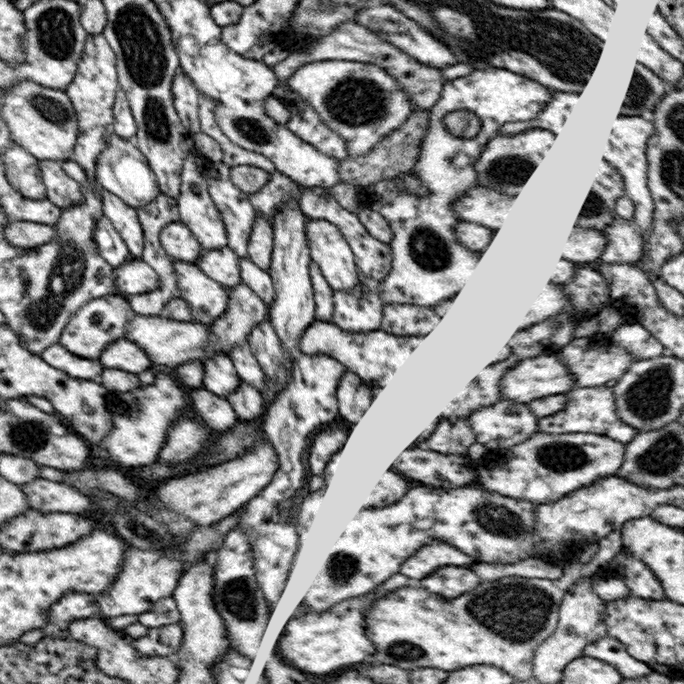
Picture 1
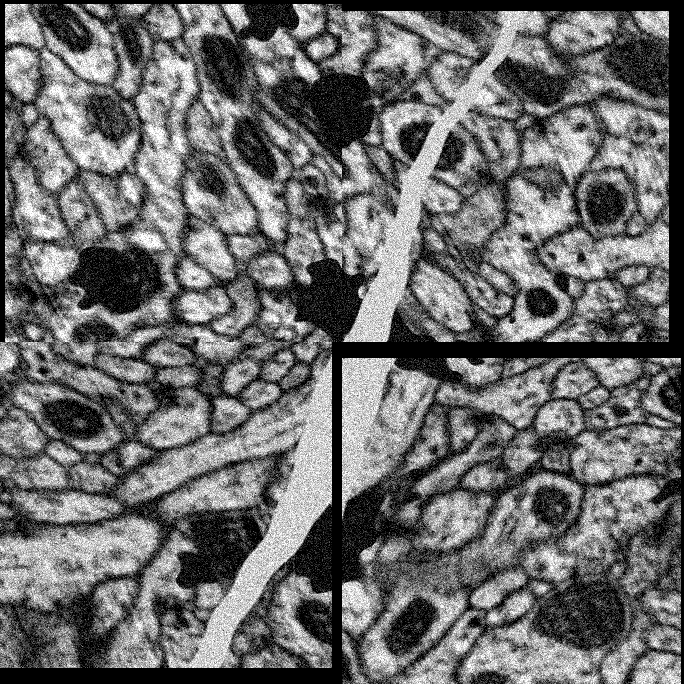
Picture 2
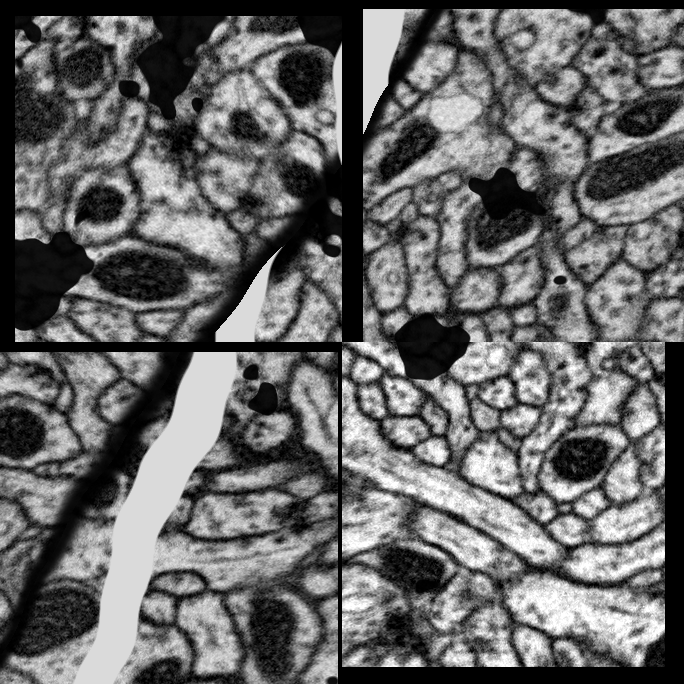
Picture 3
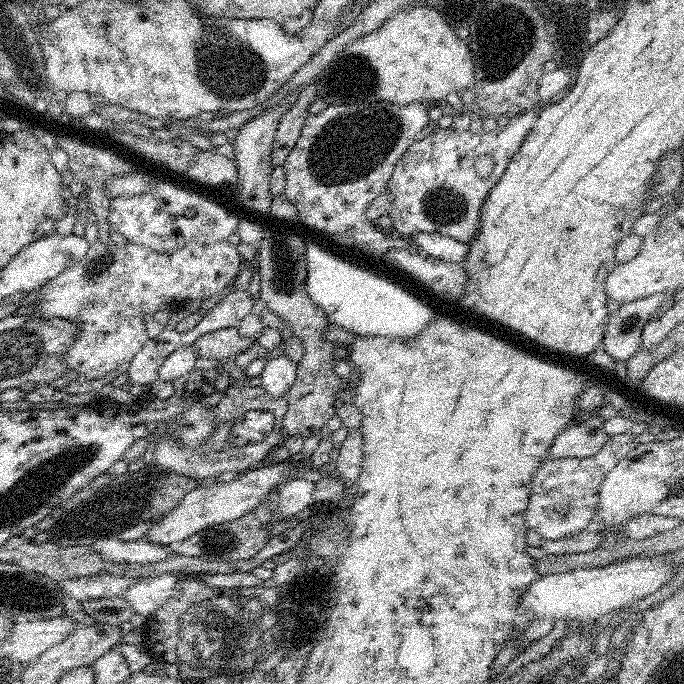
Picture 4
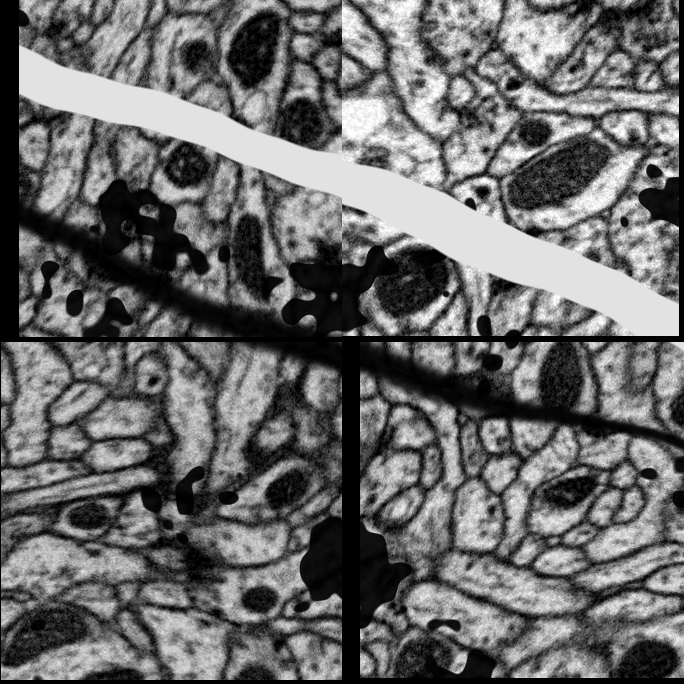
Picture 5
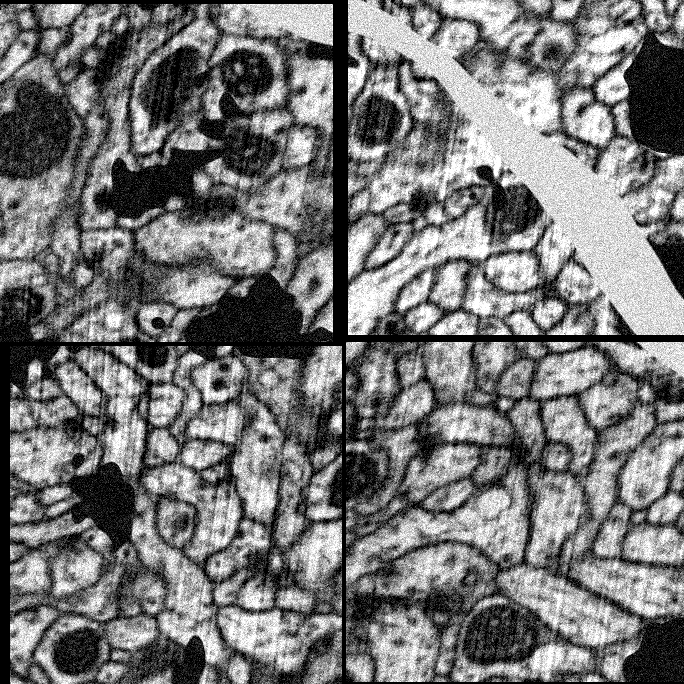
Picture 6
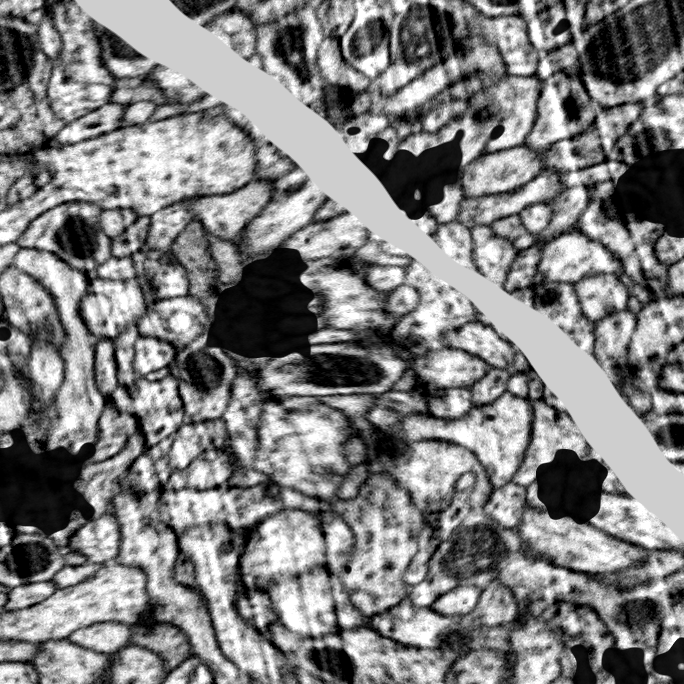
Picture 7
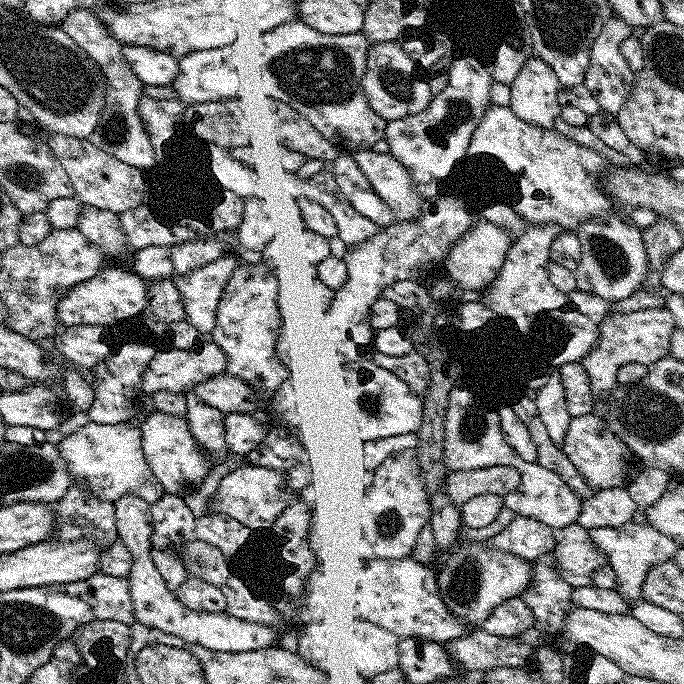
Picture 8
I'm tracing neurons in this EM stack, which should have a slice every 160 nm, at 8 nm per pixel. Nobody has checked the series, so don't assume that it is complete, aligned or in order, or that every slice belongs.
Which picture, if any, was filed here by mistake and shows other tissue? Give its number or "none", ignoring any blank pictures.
4

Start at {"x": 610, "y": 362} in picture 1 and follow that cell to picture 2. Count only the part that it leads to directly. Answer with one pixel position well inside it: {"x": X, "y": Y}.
{"x": 618, "y": 369}

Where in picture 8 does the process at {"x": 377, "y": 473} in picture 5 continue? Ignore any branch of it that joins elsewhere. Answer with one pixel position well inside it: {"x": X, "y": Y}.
{"x": 226, "y": 393}

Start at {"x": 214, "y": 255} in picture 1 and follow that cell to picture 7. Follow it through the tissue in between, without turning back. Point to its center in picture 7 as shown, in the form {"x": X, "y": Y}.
{"x": 447, "y": 300}

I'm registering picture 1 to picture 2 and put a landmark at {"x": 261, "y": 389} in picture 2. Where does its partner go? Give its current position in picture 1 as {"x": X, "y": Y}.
{"x": 210, "y": 400}

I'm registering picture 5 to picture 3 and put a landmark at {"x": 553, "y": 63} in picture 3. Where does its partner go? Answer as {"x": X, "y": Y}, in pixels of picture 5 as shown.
{"x": 459, "y": 77}

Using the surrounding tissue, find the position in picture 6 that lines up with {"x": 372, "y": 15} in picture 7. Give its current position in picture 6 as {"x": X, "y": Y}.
{"x": 382, "y": 110}

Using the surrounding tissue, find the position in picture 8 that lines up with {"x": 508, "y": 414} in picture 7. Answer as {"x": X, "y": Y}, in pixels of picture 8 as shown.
{"x": 185, "y": 430}

